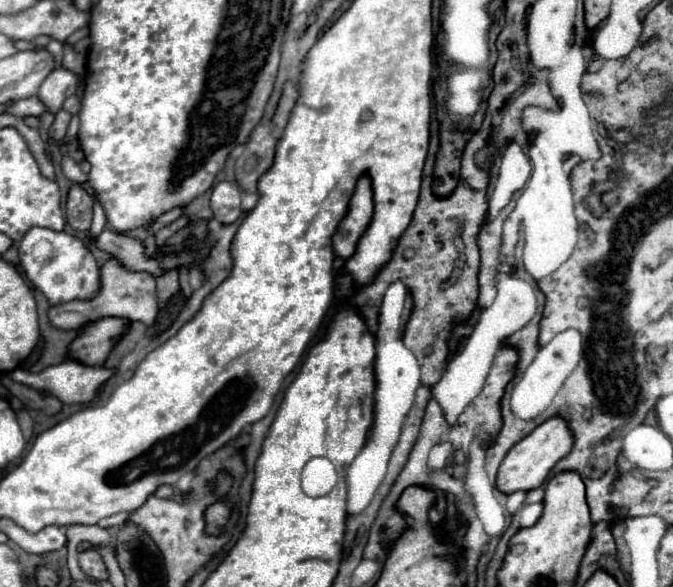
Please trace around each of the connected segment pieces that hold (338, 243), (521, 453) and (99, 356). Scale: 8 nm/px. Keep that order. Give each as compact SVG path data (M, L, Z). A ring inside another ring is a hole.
M362 176L358 180L356 192L350 202L350 210L346 218L340 222L338 232L334 234L334 250L336 250L336 270L340 272L340 266L344 264L346 258L350 258L356 250L356 242L360 240L360 234L366 230L370 218L374 212L372 204L372 188L370 188L370 178Z
M550 418L544 424L540 424L532 434L528 434L524 440L512 446L512 450L506 454L506 458L500 464L498 476L496 476L496 488L504 494L514 494L518 490L530 492L540 488L546 478L550 476L554 464L562 460L572 450L572 432L568 428L568 422L564 418Z
M102 318L86 326L86 330L72 342L70 358L82 364L100 366L118 338L124 334L128 320L122 318Z

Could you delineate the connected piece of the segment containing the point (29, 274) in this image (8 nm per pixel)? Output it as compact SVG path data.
M34 226L24 234L18 252L26 278L46 294L52 306L70 300L88 300L94 298L100 290L100 270L96 266L96 260L86 244L72 234Z

